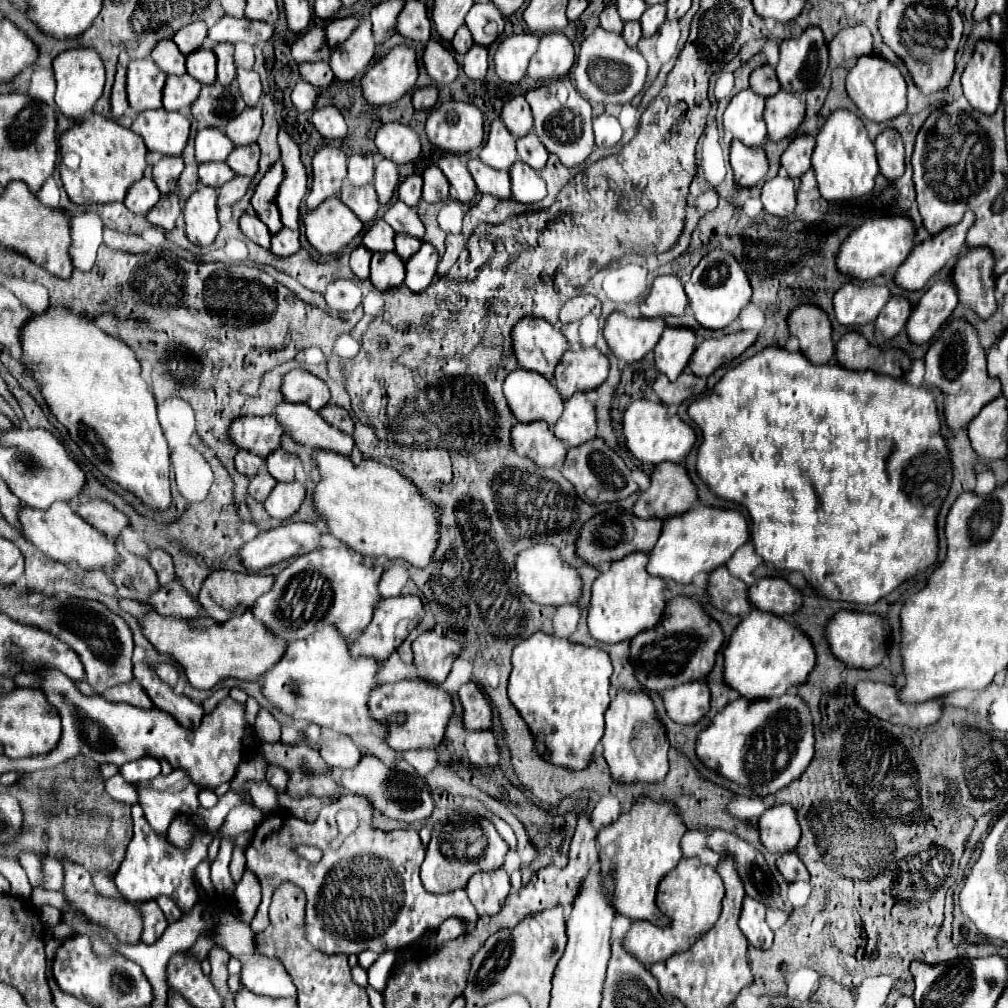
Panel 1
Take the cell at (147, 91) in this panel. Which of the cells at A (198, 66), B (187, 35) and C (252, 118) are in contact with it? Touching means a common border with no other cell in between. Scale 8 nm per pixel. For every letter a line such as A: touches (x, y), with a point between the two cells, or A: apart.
A: apart
B: apart
C: apart

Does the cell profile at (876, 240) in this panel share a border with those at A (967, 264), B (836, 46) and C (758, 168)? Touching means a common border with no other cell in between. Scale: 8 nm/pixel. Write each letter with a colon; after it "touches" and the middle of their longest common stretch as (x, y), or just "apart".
A: apart
B: apart
C: apart

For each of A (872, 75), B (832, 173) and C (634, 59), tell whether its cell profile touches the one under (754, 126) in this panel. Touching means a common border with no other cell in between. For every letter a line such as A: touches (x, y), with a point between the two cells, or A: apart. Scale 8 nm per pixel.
A: apart
B: apart
C: apart

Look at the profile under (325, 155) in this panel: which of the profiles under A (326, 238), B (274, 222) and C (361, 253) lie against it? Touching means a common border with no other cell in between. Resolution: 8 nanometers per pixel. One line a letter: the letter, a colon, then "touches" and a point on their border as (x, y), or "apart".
A: touches (323, 201)
B: apart
C: apart

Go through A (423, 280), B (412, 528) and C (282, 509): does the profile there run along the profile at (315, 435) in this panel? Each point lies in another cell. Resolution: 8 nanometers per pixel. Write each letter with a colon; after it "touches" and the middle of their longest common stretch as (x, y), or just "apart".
A: apart
B: touches (340, 454)
C: apart

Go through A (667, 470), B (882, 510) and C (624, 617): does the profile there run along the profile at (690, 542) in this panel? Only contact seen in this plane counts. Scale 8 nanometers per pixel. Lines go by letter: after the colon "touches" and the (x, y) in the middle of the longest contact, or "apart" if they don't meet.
A: touches (682, 512)
B: touches (750, 530)
C: touches (652, 573)

